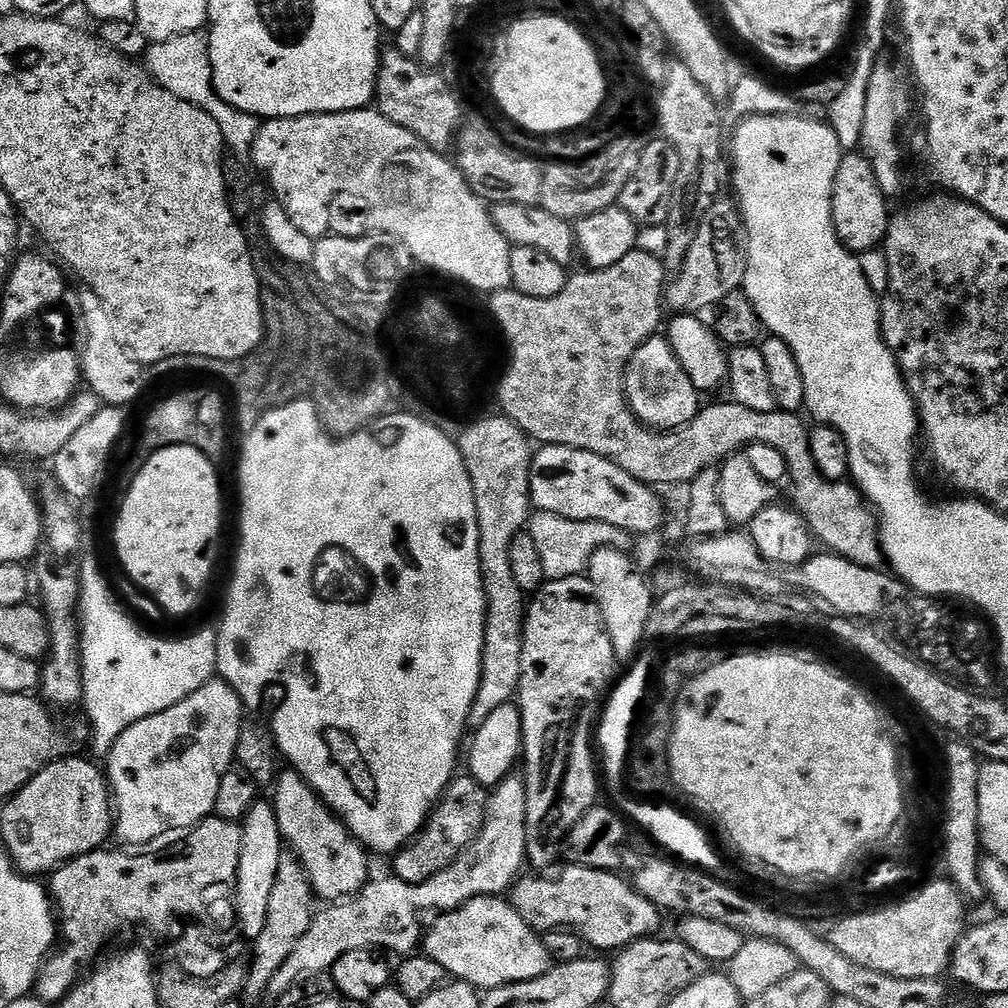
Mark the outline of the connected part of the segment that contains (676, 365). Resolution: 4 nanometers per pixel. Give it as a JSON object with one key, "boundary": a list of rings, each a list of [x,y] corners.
{"boundary":[[[660,334],[634,350],[634,358],[630,358],[624,372],[624,397],[640,423],[657,430],[679,430],[691,424],[702,408],[701,393],[690,382],[686,370],[682,370],[682,362],[678,362],[670,342]]]}

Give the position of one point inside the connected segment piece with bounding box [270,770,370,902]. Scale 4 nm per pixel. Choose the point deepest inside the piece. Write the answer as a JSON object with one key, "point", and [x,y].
{"point":[337,864]}

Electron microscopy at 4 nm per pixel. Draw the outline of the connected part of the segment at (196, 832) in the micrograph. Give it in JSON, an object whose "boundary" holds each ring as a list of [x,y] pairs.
{"boundary":[[[213,814],[207,816],[201,824],[196,824],[194,827],[187,829],[177,840],[180,840],[177,844],[172,844],[169,848],[160,848],[157,852],[148,852],[152,850],[124,850],[128,852],[108,852],[109,850],[101,850],[99,852],[91,852],[90,854],[79,856],[70,862],[66,862],[63,866],[56,869],[55,872],[51,873],[50,880],[52,880],[52,884],[50,883],[50,899],[54,905],[55,915],[58,917],[58,932],[62,937],[62,943],[45,959],[44,965],[40,967],[40,973],[36,975],[34,995],[39,998],[45,1006],[59,1005],[60,1001],[63,1000],[81,980],[85,979],[89,969],[101,959],[100,951],[102,951],[119,932],[124,932],[127,928],[145,928],[148,932],[157,932],[158,935],[164,936],[172,927],[174,927],[173,929],[177,927],[176,920],[180,919],[184,919],[184,922],[195,922],[197,925],[203,926],[213,933],[228,932],[231,928],[233,931],[233,929],[237,927],[236,879],[238,878],[238,858],[242,854],[241,825],[235,820],[224,820],[220,816]]]}

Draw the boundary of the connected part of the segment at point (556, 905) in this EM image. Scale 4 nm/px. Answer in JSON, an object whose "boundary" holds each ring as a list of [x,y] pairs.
{"boundary":[[[568,864],[560,876],[552,874],[521,875],[510,889],[512,909],[536,933],[543,934],[555,928],[566,928],[576,933],[589,949],[627,948],[635,940],[652,938],[660,928],[661,909],[637,892],[616,872],[603,872],[597,868],[583,868]]]}

